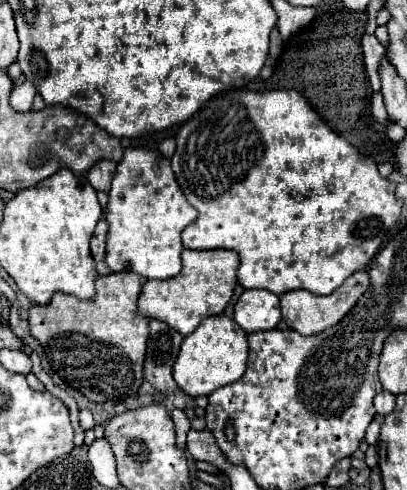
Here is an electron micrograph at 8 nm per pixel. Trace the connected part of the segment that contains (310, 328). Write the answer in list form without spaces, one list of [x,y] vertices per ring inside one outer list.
[[[357,271],[357,273],[353,273],[353,277],[345,279],[345,283],[341,287],[337,287],[327,297],[319,297],[319,295],[313,295],[309,291],[287,291],[287,293],[281,295],[281,315],[283,315],[283,321],[293,331],[297,331],[301,335],[321,333],[327,327],[339,323],[351,311],[351,307],[359,301],[359,297],[365,295],[365,291],[369,291],[369,287],[371,287],[371,279],[369,279],[367,271]]]

